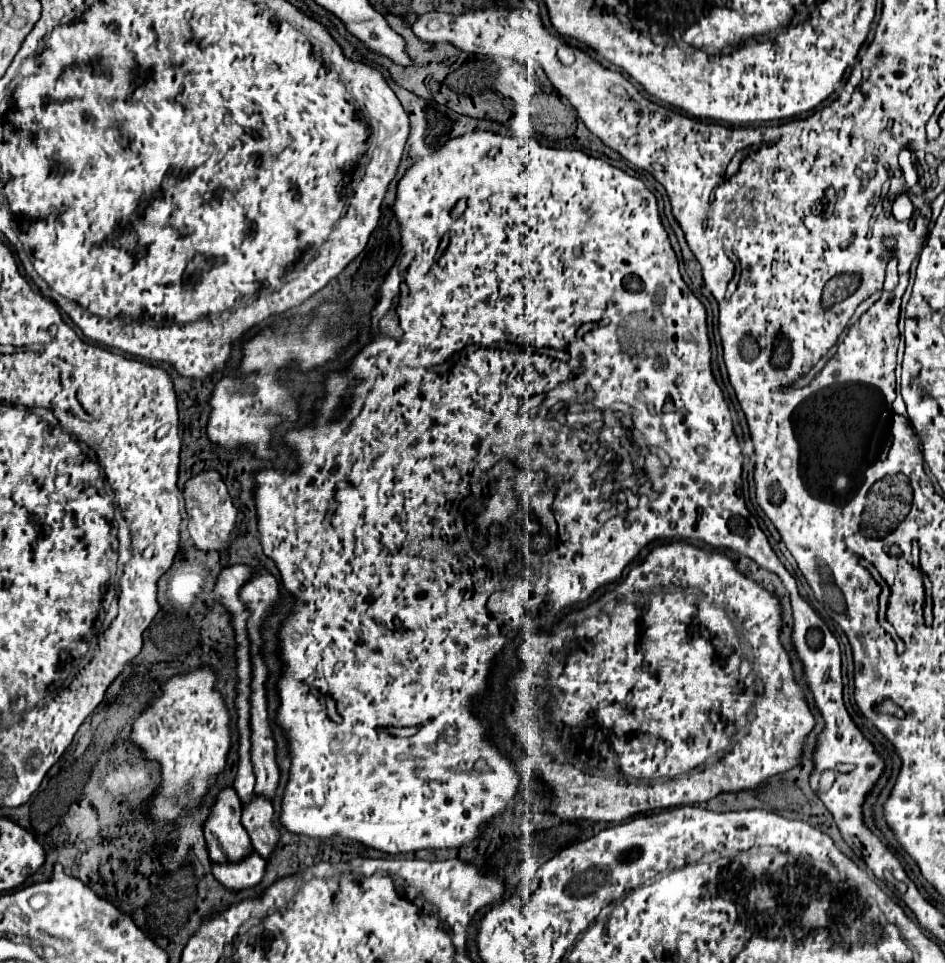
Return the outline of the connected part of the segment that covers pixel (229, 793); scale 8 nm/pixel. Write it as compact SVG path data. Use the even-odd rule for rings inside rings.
M232 787L220 789L204 821L206 849L212 861L240 861L250 853L250 837L240 823L242 803Z

